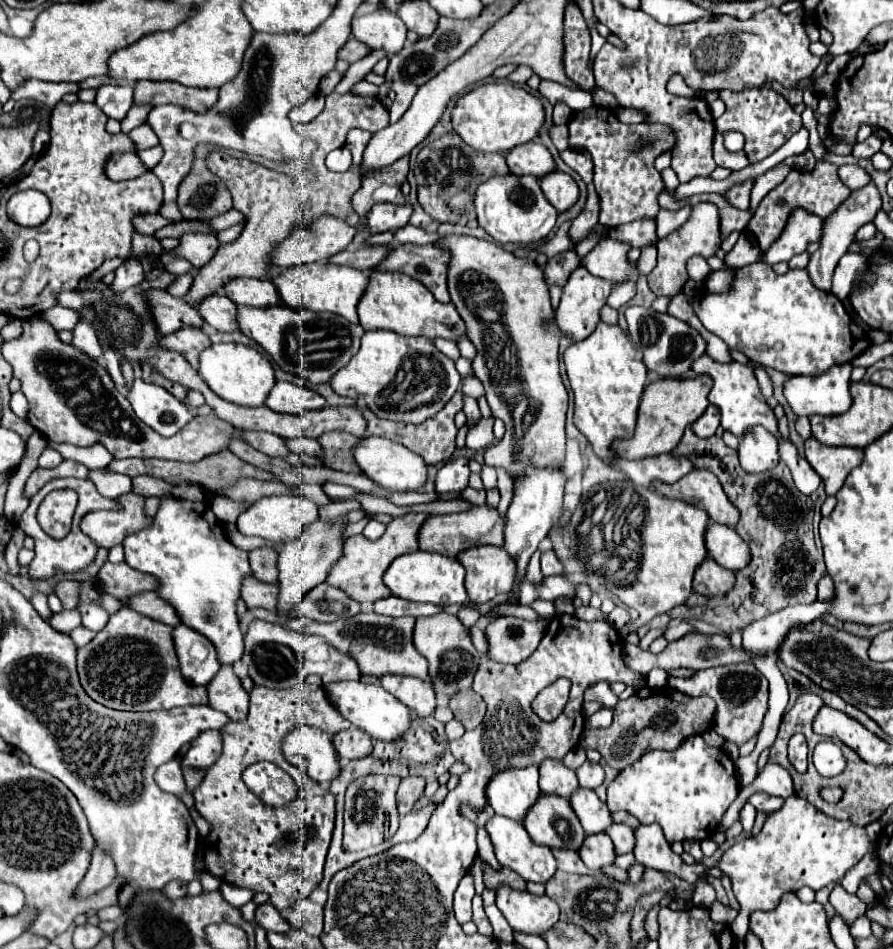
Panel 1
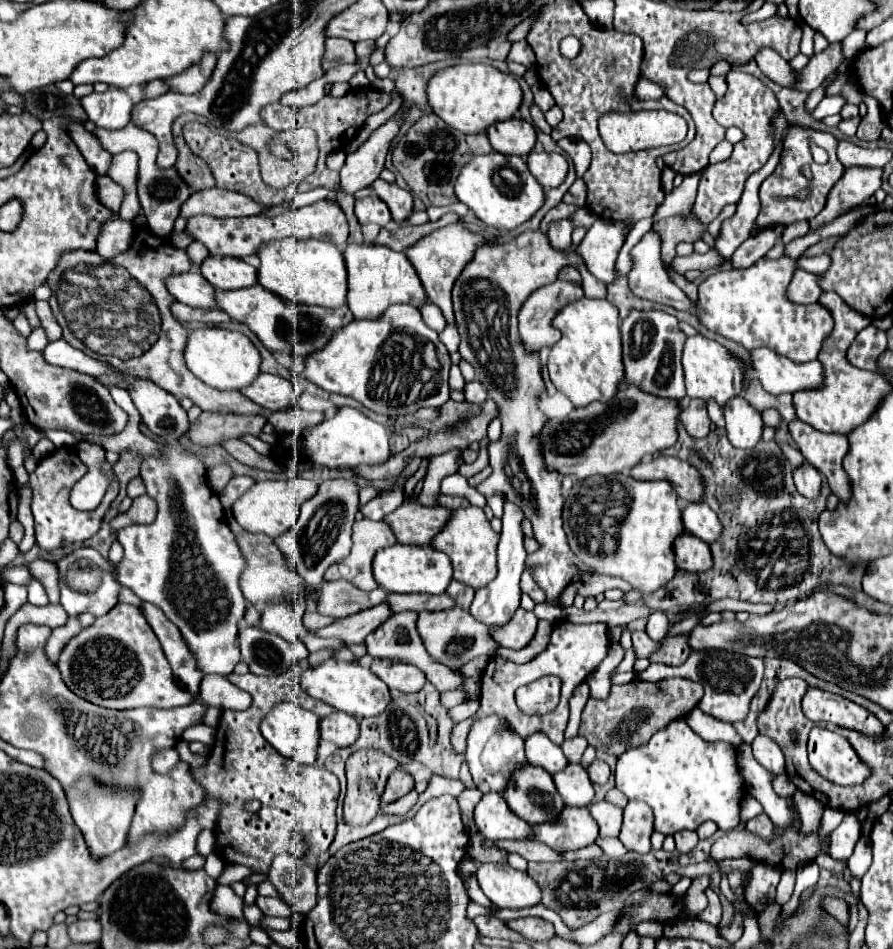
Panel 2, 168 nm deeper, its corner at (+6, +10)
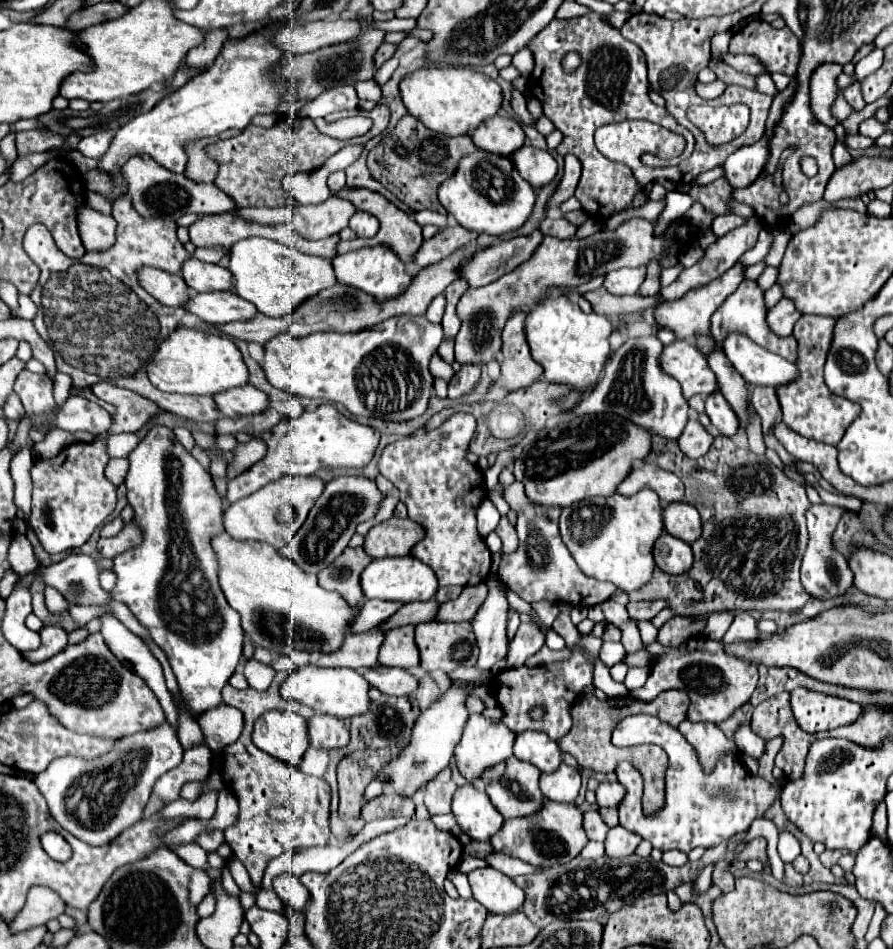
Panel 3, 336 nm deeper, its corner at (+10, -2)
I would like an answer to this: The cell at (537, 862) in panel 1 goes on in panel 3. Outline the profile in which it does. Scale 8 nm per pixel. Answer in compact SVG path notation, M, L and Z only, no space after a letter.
M465 784L461 786L455 796L453 796L453 814L461 826L461 830L465 834L469 834L473 840L491 840L493 834L497 834L505 822L505 818L495 810L495 806L491 804L491 800L487 798L487 794L483 790L477 790L473 784Z

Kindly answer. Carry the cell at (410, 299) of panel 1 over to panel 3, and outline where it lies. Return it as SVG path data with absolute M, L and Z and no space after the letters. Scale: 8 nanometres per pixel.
M383 246L361 248L361 250L347 252L347 254L339 254L333 258L333 268L335 268L335 276L339 274L339 278L337 278L339 284L359 288L365 294L373 296L379 304L397 298L413 282L413 276L407 274L405 264L397 258L397 254L393 254L389 248L383 248Z

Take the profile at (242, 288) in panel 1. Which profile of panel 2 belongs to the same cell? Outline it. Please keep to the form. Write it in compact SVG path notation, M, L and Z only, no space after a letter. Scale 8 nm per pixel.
M209 256L201 262L201 276L219 290L239 290L257 284L257 270L239 258Z

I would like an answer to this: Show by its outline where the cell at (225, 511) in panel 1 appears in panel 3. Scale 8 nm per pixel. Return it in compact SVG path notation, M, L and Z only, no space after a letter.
M321 404L315 410L305 410L297 420L281 420L275 430L261 434L267 442L267 454L247 472L227 482L227 500L237 502L243 496L257 492L283 476L319 476L323 470L361 470L365 468L379 446L379 430L345 418L333 404Z

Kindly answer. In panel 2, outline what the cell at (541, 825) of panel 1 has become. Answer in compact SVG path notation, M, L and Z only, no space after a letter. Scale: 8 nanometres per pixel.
M529 762L511 778L511 786L503 790L503 798L511 812L527 824L553 822L565 806L551 774L541 766L529 766Z

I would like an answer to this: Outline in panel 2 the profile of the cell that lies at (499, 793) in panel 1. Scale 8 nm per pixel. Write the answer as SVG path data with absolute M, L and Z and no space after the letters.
M487 716L481 720L475 720L469 734L467 734L467 748L465 748L465 760L473 774L473 782L481 792L503 792L507 782L511 780L515 766L525 764L525 750L523 750L523 738L515 734L503 716Z

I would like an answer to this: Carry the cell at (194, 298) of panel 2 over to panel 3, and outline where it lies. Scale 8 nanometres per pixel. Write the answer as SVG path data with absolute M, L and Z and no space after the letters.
M141 268L139 282L153 298L157 298L165 306L179 308L189 300L189 286L183 282L183 278L165 270Z

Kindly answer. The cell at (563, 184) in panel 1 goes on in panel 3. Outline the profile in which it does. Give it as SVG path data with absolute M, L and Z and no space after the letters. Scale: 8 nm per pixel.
M523 146L521 150L517 150L513 154L513 162L515 162L515 168L519 170L519 174L535 190L549 184L557 176L557 170L559 170L557 162L553 160L553 156L549 152L533 148L533 146Z

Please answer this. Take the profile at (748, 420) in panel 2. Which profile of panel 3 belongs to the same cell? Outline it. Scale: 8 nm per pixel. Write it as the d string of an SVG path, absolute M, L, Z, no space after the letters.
M713 394L709 400L705 400L705 412L719 434L733 436L739 432L739 418L723 394Z

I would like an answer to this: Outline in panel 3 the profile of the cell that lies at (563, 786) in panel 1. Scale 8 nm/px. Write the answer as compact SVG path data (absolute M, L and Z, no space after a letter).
M521 732L515 738L513 746L515 758L537 766L543 774L553 774L561 764L561 750L557 742L549 740L543 732Z

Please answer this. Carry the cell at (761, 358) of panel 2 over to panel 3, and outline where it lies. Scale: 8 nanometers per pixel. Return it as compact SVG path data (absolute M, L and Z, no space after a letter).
M741 334L727 338L727 342L723 342L723 350L735 370L739 370L745 382L751 382L753 386L779 388L799 378L795 364L763 350L761 346L755 346L755 342L743 338Z

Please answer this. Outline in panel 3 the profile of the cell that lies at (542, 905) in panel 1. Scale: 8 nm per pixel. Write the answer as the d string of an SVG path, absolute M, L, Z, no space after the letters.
M495 868L473 870L467 874L473 898L491 914L513 914L523 908L525 892L505 874Z

